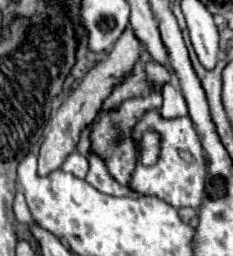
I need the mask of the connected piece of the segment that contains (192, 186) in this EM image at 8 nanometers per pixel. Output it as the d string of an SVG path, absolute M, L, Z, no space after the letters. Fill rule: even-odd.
M149 109L137 119L137 123L131 131L131 139L133 139L133 145L135 145L135 151L137 151L137 155L135 155L137 163L135 163L135 169L131 173L131 181L129 181L131 191L135 191L139 195L155 195L175 209L179 209L179 207L195 207L195 209L201 207L203 177L205 177L205 155L203 155L199 135L197 135L189 115L165 119L165 117L161 117L159 109ZM145 131L155 131L161 137L161 151L159 151L155 165L143 165L141 157L139 157L139 141L141 141Z

